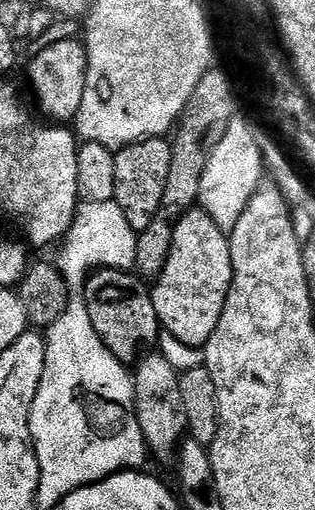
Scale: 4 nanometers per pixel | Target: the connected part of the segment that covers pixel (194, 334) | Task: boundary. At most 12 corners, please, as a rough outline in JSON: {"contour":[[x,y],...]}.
{"contour":[[200,207],[150,286],[160,326],[206,346],[231,290],[228,234]]}

